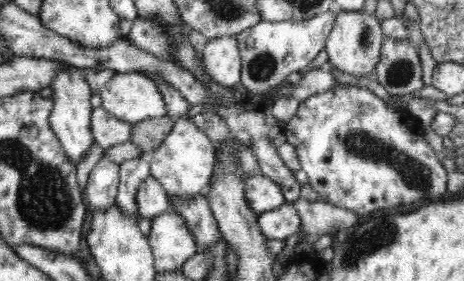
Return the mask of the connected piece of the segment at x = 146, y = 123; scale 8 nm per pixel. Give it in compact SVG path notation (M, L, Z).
M171 116L153 117L133 125L129 142L140 146L145 156L157 150L173 131L175 119Z

